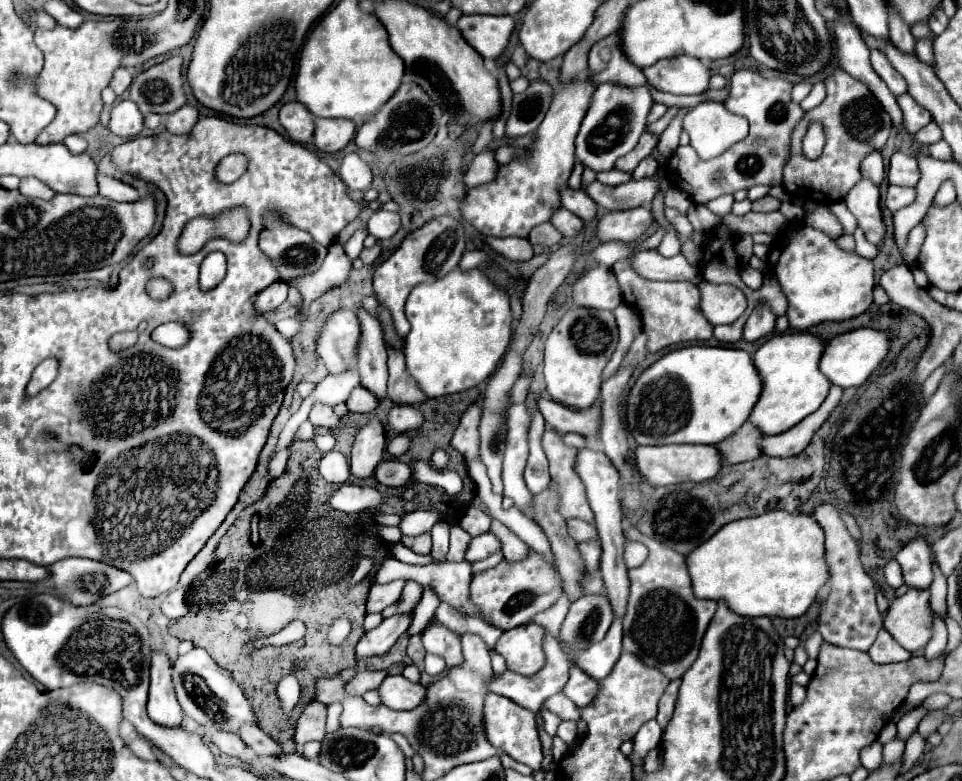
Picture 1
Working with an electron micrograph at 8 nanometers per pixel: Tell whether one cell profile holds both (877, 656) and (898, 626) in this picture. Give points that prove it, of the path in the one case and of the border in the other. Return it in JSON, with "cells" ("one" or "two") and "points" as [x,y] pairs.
{"cells":"two","points":[[883,628],[888,633],[891,633],[892,637],[904,649],[913,654]]}

